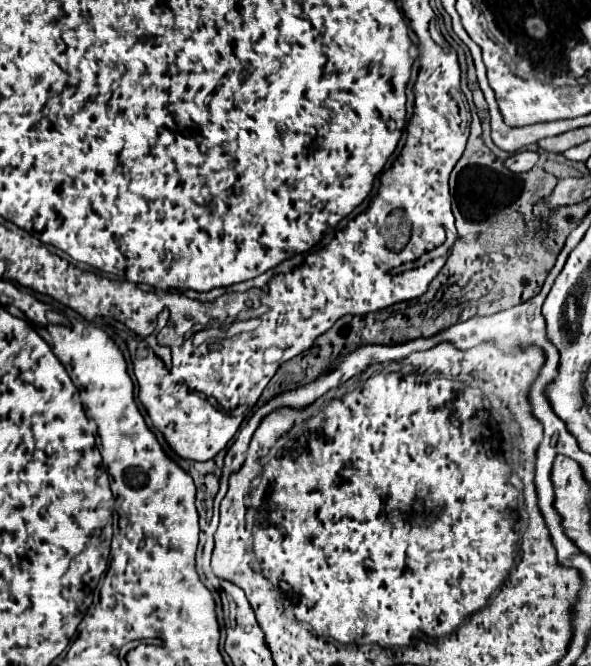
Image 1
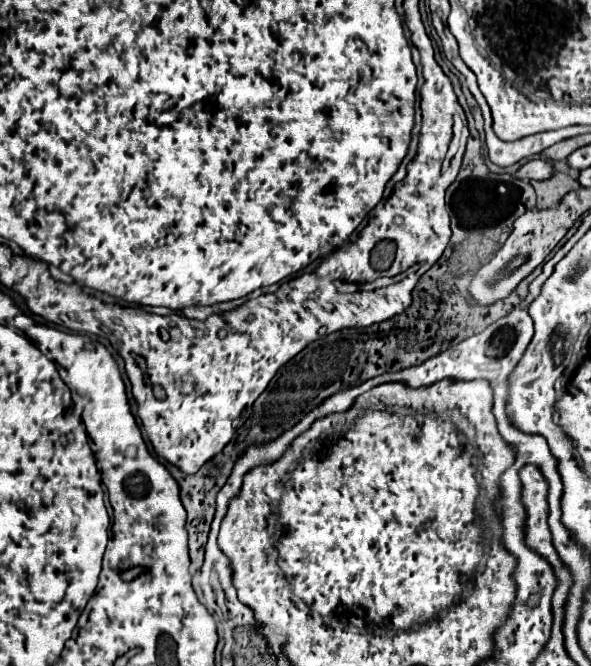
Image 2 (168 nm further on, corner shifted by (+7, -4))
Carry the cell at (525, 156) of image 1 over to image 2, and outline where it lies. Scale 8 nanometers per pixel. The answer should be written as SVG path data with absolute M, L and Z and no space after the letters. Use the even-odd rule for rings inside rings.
M534 159L534 161L528 161L526 165L520 167L520 171L516 173L516 177L520 179L536 179L536 181L546 181L554 175L554 167L544 161L544 159Z

